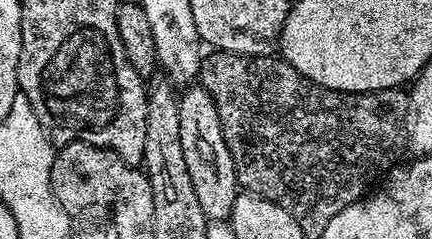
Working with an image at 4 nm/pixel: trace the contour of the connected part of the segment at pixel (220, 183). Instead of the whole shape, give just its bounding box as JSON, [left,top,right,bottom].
[178,85,237,220]

